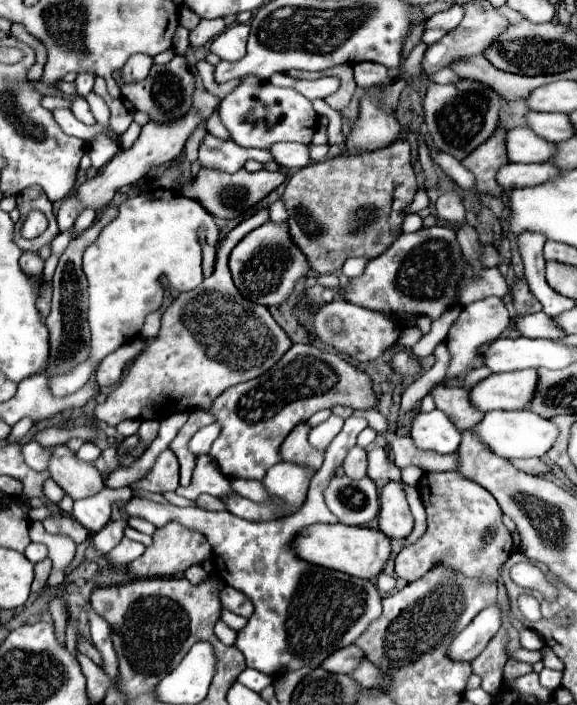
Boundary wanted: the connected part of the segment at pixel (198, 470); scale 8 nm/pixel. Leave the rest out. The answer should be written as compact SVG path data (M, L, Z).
M209 455L197 457L197 465L195 465L191 485L177 489L177 495L185 497L185 499L191 499L191 501L197 501L197 497L204 493L216 497L225 497L225 495L235 493L229 479L223 477L217 463Z

